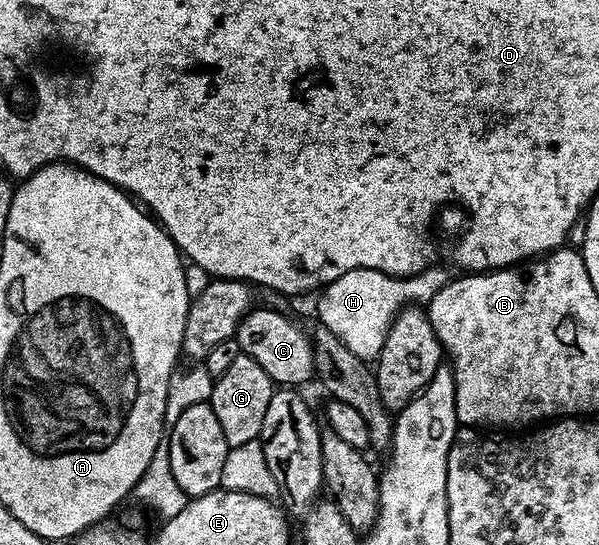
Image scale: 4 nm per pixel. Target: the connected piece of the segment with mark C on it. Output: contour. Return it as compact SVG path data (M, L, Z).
M253 306L248 315L242 317L234 338L238 341L240 353L258 361L258 365L262 365L262 369L266 369L272 378L273 384L296 385L292 383L304 383L308 378L313 378L316 366L312 340L303 326L300 328L294 320L287 319L284 313L274 307Z

